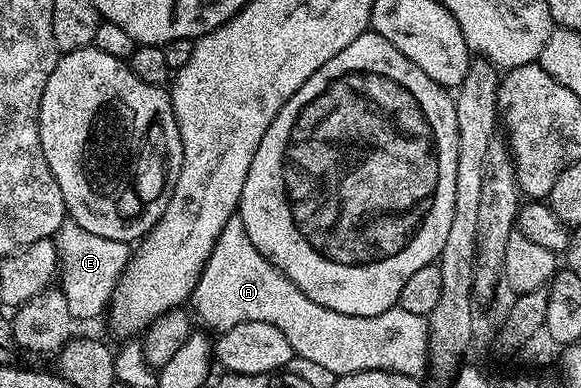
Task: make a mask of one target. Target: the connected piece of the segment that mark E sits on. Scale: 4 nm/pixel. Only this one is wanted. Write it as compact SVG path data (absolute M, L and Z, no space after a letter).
M70 219L58 229L53 240L60 262L59 288L65 295L69 315L72 315L76 322L83 323L97 318L102 311L104 314L111 302L119 276L127 268L132 256L130 244L90 234Z

